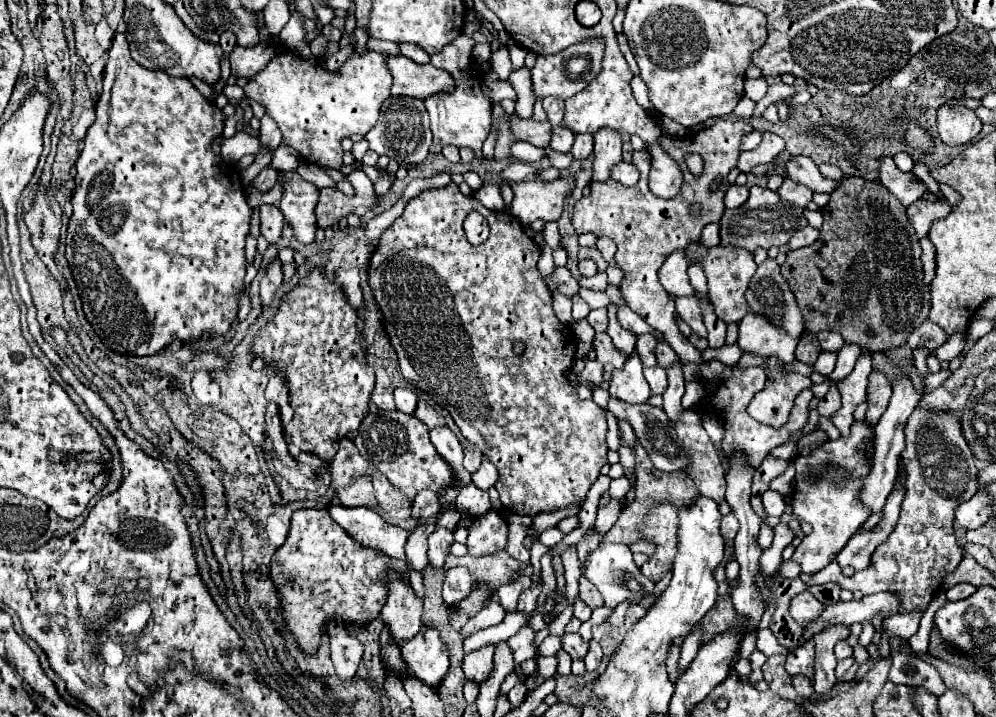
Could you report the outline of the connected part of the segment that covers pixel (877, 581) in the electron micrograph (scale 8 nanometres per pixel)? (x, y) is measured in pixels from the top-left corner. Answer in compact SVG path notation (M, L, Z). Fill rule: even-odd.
M916 407L916 411L908 417L906 423L906 447L902 451L902 463L908 471L908 481L906 481L906 497L902 503L900 519L894 531L890 533L888 541L876 547L872 555L872 565L860 573L854 573L852 577L838 577L838 585L848 591L860 591L862 595L874 595L880 591L894 591L900 595L900 611L898 613L908 613L908 611L926 611L930 605L932 597L938 593L942 577L952 573L958 563L962 561L962 547L958 545L958 539L954 535L954 511L960 503L968 501L976 491L978 491L978 469L976 469L976 459L968 447L968 443L962 437L960 421L956 413L952 411L932 411L930 407Z

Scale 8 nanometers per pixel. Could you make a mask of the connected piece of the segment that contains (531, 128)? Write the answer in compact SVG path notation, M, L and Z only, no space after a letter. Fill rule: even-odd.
M512 115L510 129L520 141L530 141L538 147L548 147L552 139L552 125L548 119L532 121L532 119L518 119L516 115Z

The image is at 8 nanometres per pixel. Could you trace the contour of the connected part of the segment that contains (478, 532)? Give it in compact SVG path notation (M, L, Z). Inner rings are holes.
M488 511L486 515L478 517L476 523L470 527L466 547L468 553L476 557L492 555L506 547L506 539L508 539L506 521L496 511Z

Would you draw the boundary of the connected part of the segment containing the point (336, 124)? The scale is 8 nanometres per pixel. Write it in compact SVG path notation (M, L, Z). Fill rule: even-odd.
M366 51L362 57L352 55L338 73L328 73L322 67L312 65L294 53L278 53L266 69L250 77L250 83L244 87L244 93L266 107L266 113L278 123L284 141L292 145L296 151L300 151L302 159L318 163L326 169L338 169L342 165L344 153L340 141L352 133L364 135L368 129L376 125L380 107L390 97L390 85L392 77L386 69L386 55L376 51Z

